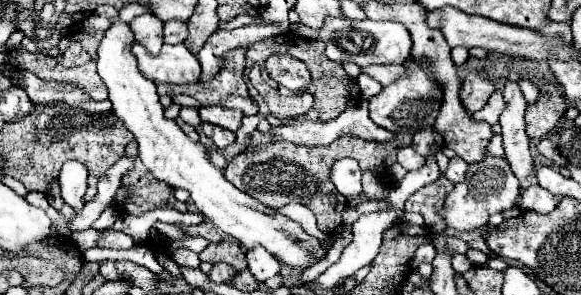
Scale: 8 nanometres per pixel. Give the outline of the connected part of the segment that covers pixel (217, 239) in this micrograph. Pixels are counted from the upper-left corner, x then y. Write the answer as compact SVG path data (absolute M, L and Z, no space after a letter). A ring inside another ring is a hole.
M202 221L198 225L192 225L192 227L186 227L184 229L190 237L206 237L210 243L222 243L222 233L210 223L210 221Z

